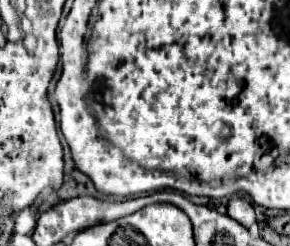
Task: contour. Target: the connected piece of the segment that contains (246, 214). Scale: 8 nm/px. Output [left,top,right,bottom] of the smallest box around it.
[228,198,256,228]

